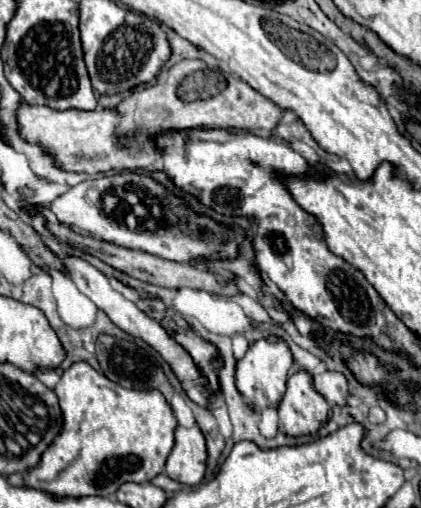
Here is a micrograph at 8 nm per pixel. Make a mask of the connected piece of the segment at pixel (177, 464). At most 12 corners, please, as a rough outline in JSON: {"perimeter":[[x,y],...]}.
{"perimeter":[[176,429],[164,473],[198,485],[206,471],[202,431]]}

